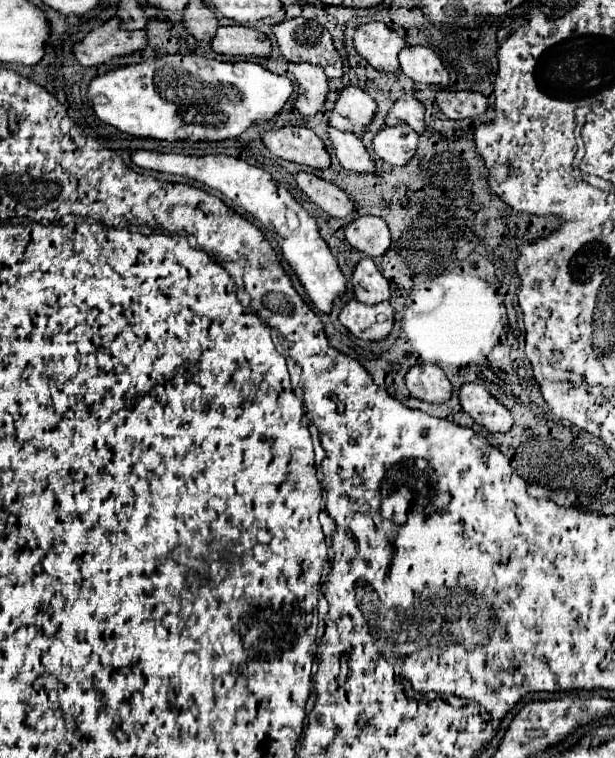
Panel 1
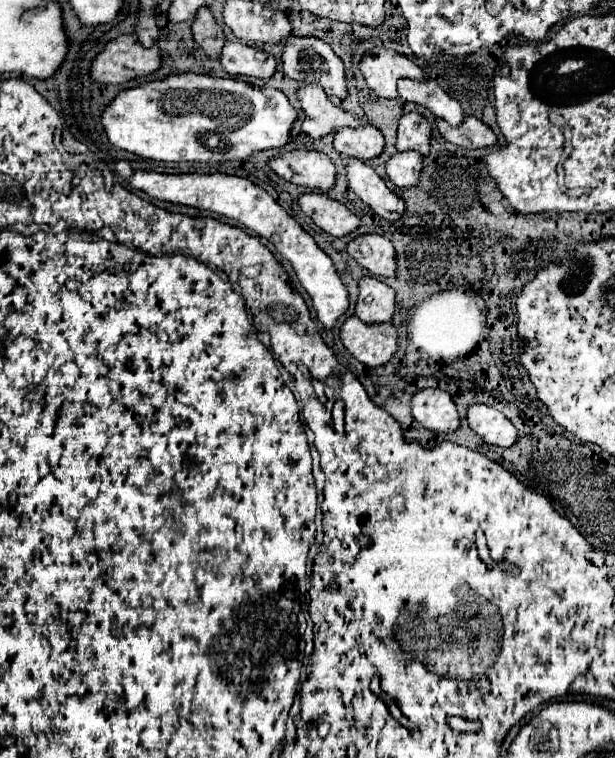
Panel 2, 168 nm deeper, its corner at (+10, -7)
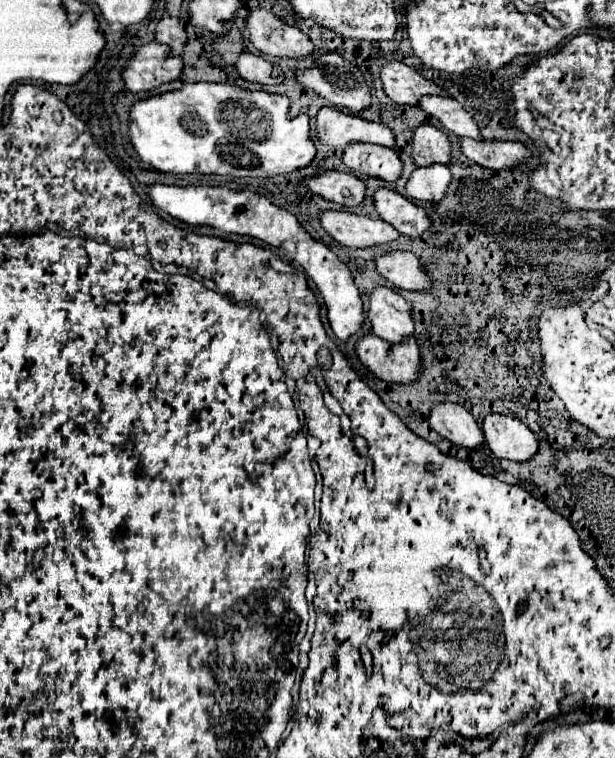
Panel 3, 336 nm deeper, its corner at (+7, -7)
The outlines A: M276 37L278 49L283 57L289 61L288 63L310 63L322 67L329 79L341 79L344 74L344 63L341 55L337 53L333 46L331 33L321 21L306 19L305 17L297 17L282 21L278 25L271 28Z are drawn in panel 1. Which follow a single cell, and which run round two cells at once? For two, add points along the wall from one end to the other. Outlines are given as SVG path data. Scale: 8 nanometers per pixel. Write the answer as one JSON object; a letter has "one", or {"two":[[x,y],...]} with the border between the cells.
{"A":"one"}

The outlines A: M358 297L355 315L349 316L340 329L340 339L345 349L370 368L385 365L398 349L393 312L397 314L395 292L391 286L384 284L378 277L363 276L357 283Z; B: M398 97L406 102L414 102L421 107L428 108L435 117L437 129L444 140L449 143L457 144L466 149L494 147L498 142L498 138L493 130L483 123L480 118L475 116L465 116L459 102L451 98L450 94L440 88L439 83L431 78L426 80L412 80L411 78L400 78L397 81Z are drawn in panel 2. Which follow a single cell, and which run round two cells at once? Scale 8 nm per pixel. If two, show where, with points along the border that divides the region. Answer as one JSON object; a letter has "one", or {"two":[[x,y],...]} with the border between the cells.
{"A":{"two":[[355,315],[369,323],[393,322]]},"B":{"two":[[465,116],[455,125],[440,117],[435,119]]}}

